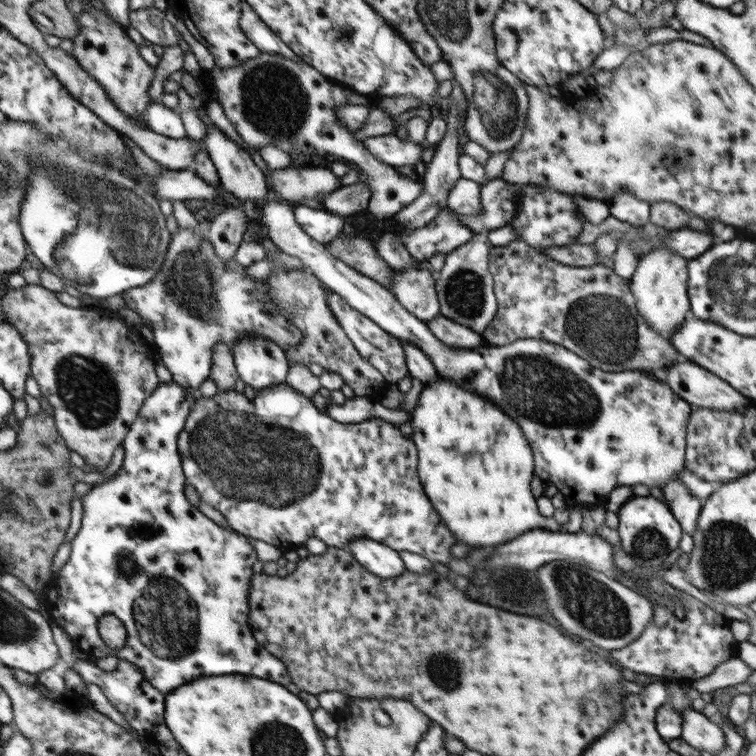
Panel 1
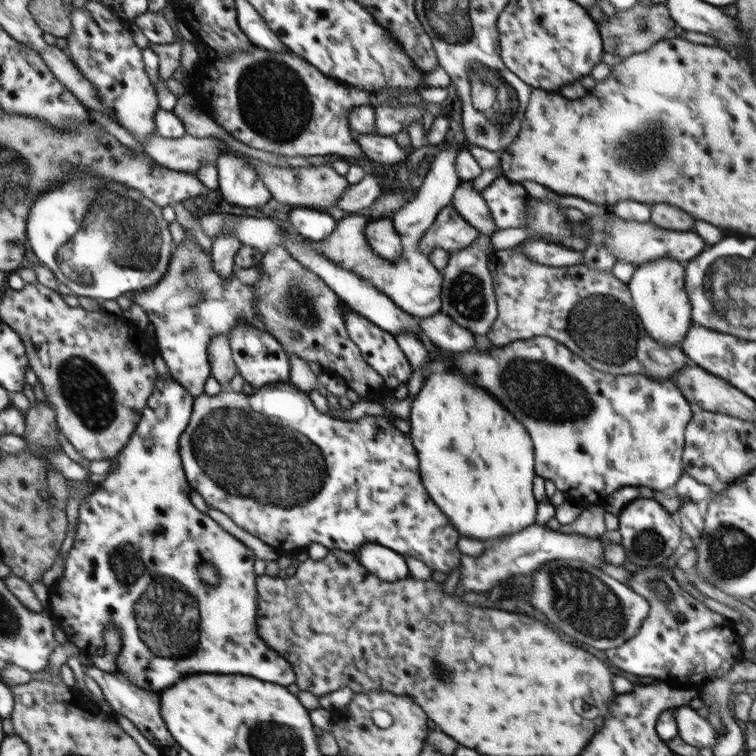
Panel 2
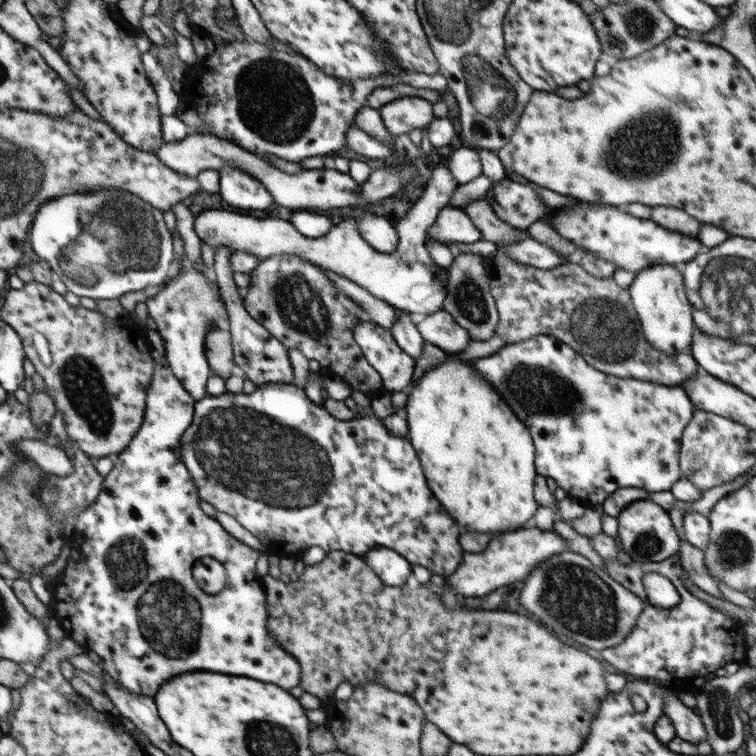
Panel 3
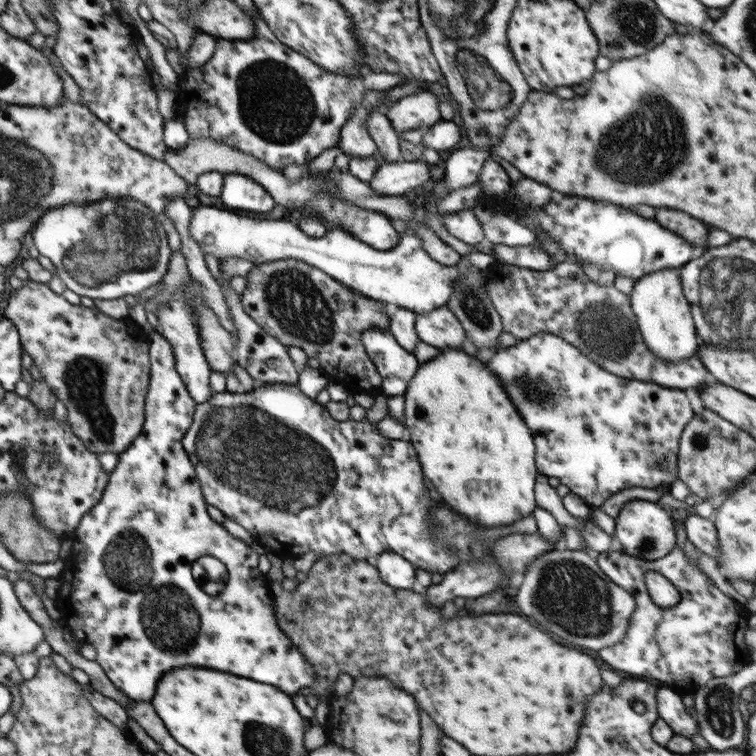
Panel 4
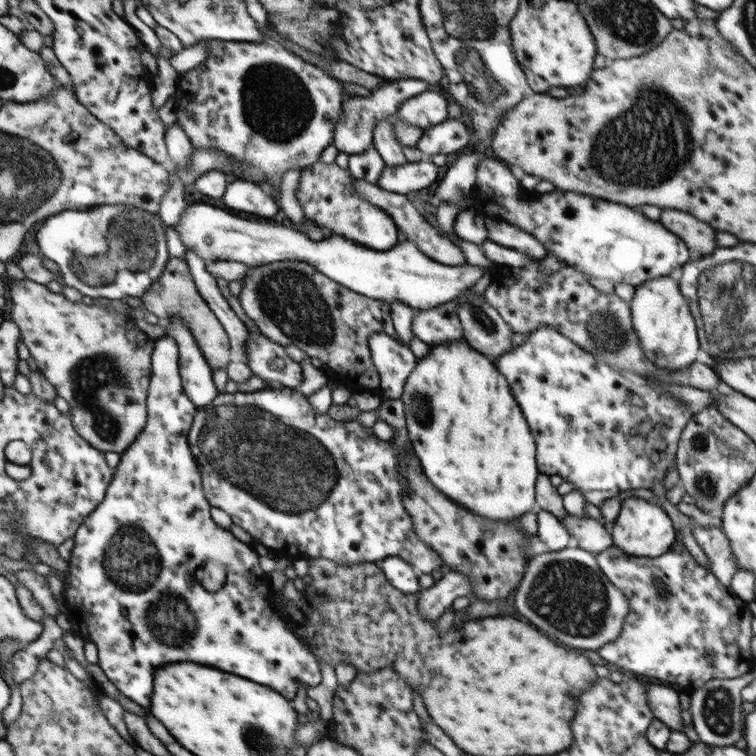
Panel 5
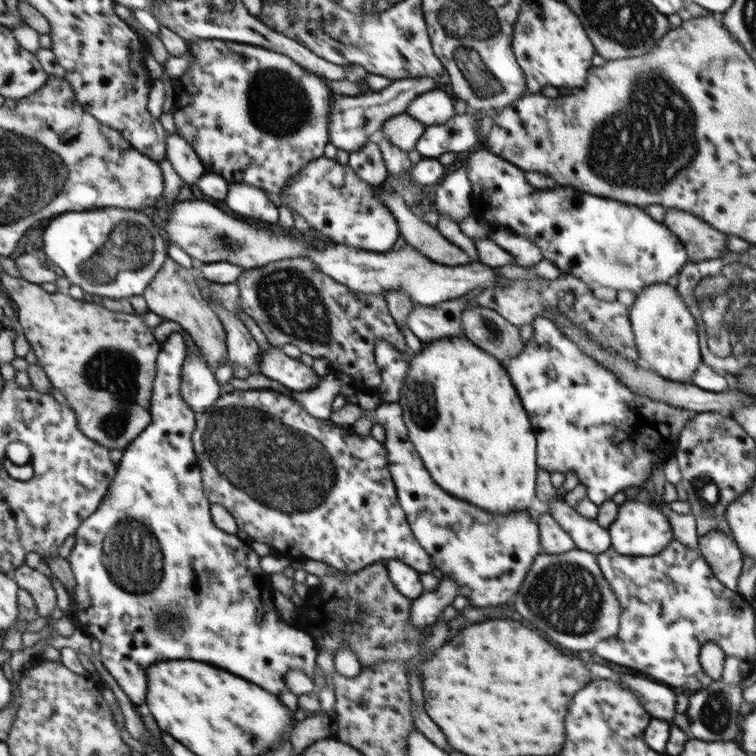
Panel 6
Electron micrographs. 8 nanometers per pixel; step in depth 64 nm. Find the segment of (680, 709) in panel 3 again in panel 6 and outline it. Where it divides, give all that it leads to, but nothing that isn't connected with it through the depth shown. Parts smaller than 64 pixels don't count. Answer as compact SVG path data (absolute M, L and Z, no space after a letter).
M624 676L622 686L636 693L642 707L650 714L650 717L665 721L668 725L674 726L676 712L676 696L669 687L661 683L650 682L644 678Z

